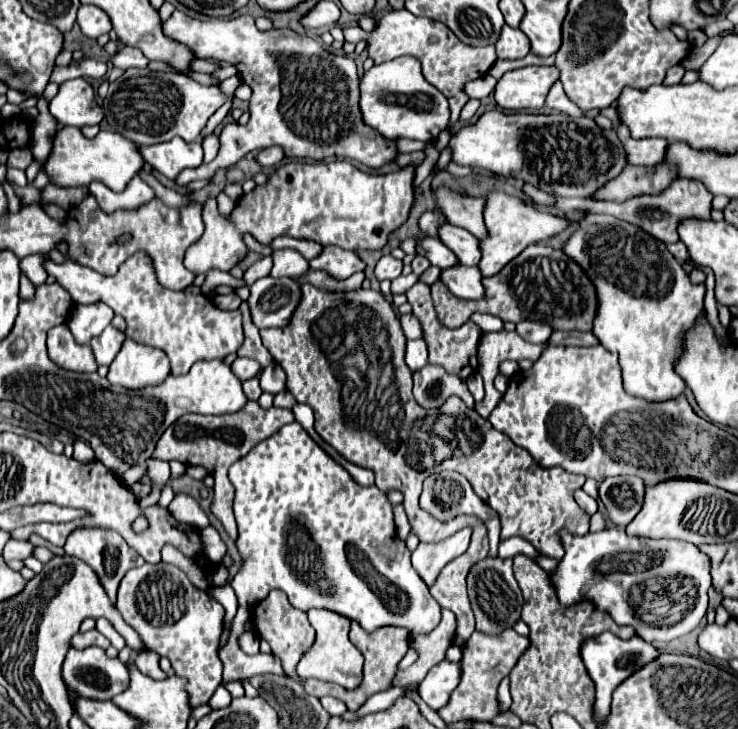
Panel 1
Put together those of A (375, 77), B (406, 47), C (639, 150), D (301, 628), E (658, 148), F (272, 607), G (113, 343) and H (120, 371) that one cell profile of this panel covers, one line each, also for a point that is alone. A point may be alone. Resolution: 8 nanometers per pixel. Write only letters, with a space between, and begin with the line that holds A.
A
B
C E
D F
G
H

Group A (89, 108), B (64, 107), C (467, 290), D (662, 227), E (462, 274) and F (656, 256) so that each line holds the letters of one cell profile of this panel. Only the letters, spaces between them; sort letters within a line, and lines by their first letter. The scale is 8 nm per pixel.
A B
C E
D
F

